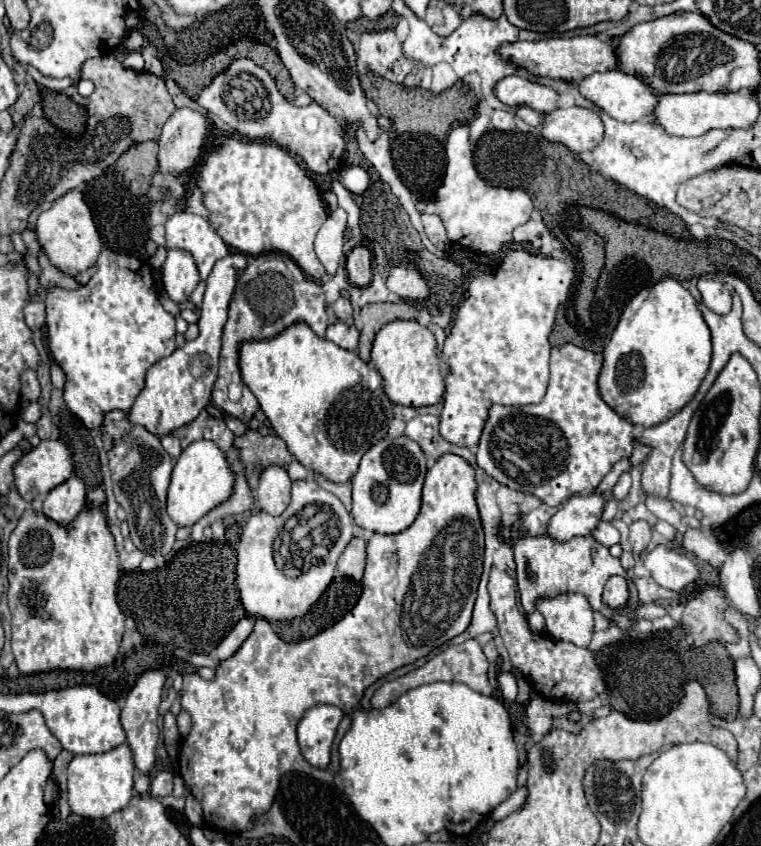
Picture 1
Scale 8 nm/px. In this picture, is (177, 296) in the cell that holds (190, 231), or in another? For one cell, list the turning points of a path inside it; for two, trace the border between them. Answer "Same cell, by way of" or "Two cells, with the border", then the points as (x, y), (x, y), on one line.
Two cells, with the border (168, 251), (185, 251), (195, 260), (200, 282), (195, 290), (193, 290), (188, 301)

